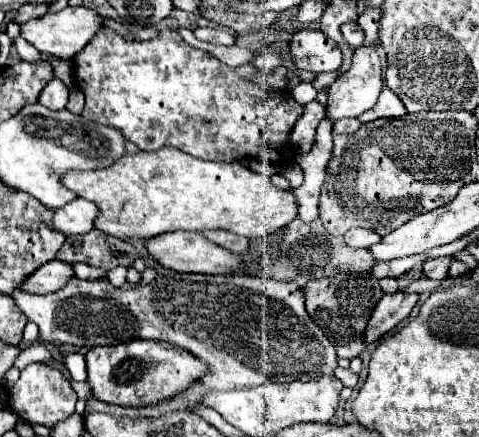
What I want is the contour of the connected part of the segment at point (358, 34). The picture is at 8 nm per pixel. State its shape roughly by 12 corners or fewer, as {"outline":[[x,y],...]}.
{"outline":[[358,23],[340,27],[346,43],[358,49],[364,41],[364,31]]}

